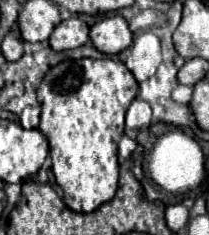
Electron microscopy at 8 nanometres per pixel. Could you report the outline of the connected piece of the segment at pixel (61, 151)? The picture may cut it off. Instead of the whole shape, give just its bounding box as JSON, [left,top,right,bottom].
[36,59,138,213]

